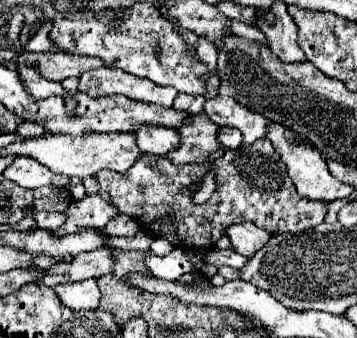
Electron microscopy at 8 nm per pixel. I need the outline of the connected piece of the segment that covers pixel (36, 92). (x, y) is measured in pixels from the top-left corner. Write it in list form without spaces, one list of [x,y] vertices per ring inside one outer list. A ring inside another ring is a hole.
[[[18,64],[16,74],[18,74],[18,78],[22,80],[26,92],[30,92],[30,96],[34,96],[34,100],[42,100],[42,98],[54,96],[54,92],[56,92],[56,94],[62,94],[64,98],[72,98],[72,94],[70,94],[68,90],[64,90],[60,84],[54,84],[54,82],[46,80],[46,78],[40,76],[34,68],[26,68],[26,66]],[[56,88],[60,88],[60,90],[56,90]]]

